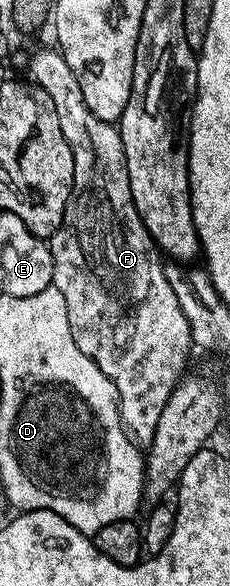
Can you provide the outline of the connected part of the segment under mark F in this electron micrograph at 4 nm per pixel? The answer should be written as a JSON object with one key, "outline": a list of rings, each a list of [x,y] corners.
{"outline":[[[50,47],[50,49],[39,50],[29,61],[29,73],[28,76],[33,84],[43,87],[43,91],[47,91],[47,95],[51,95],[51,103],[55,103],[55,112],[59,115],[59,127],[63,127],[63,135],[71,147],[71,155],[73,156],[73,182],[71,183],[71,195],[67,199],[67,207],[63,215],[63,223],[47,241],[53,256],[53,286],[63,294],[63,300],[67,303],[67,323],[71,323],[71,339],[75,339],[75,347],[79,347],[79,351],[83,351],[83,355],[91,358],[99,367],[99,371],[103,371],[103,375],[107,375],[107,379],[111,379],[111,383],[115,383],[117,406],[121,409],[121,423],[134,442],[138,446],[145,447],[155,435],[159,415],[163,415],[163,407],[167,407],[167,399],[171,395],[171,391],[186,372],[185,364],[189,361],[189,349],[191,350],[187,315],[183,315],[179,301],[175,299],[175,291],[165,275],[162,254],[154,245],[139,211],[135,211],[135,203],[131,199],[131,179],[127,179],[127,159],[123,155],[123,139],[120,128],[114,122],[99,119],[99,115],[91,115],[91,107],[87,107],[87,103],[83,103],[83,91],[79,87],[79,79],[75,79],[75,71],[71,71],[71,67],[67,67],[67,59],[63,59],[63,55],[56,48]]]}

